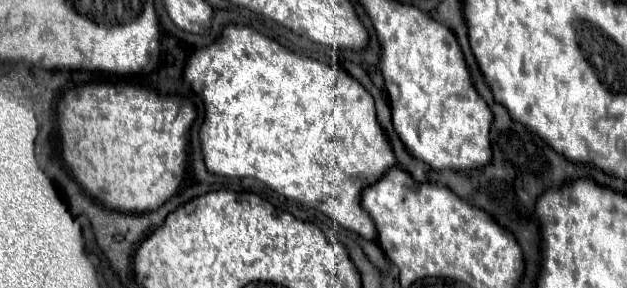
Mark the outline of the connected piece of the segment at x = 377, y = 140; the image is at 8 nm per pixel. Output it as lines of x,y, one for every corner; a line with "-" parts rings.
241,25
225,27
213,45
197,49
183,77
205,103
201,149
211,173
257,179
279,195
323,211
339,226
369,241
377,239
375,223
361,207
361,193
395,167
397,159
377,121
373,97
357,79
329,63
295,55
263,33

